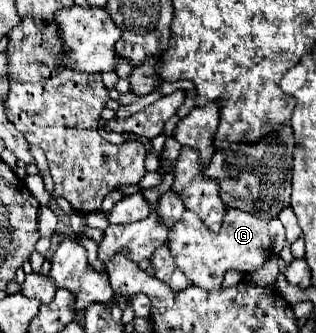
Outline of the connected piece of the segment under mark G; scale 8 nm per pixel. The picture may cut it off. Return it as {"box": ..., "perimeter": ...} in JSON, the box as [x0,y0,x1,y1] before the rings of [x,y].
{"box":[167,208,269,290],"perimeter":[[[230,208],[224,217],[218,234],[207,230],[197,214],[185,210],[181,220],[169,230],[167,248],[177,264],[177,268],[199,288],[213,290],[219,288],[227,270],[239,270],[241,274],[249,274],[259,270],[265,260],[269,258],[269,234],[267,234],[267,220],[245,214],[241,210]]]}

